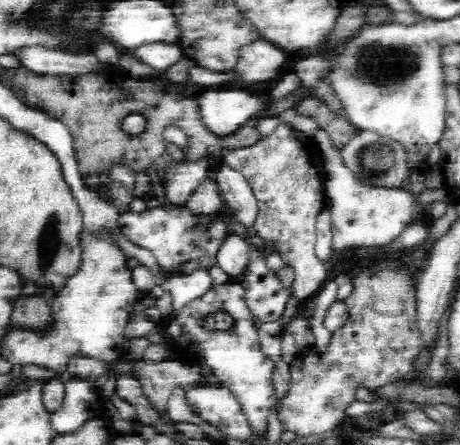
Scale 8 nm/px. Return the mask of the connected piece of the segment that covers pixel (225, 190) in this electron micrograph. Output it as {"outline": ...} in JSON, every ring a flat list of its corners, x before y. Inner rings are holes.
{"outline":[[226,163,218,168,216,174,219,194,223,200,232,208,233,214,245,229,254,229,260,205,244,174,233,170]]}

